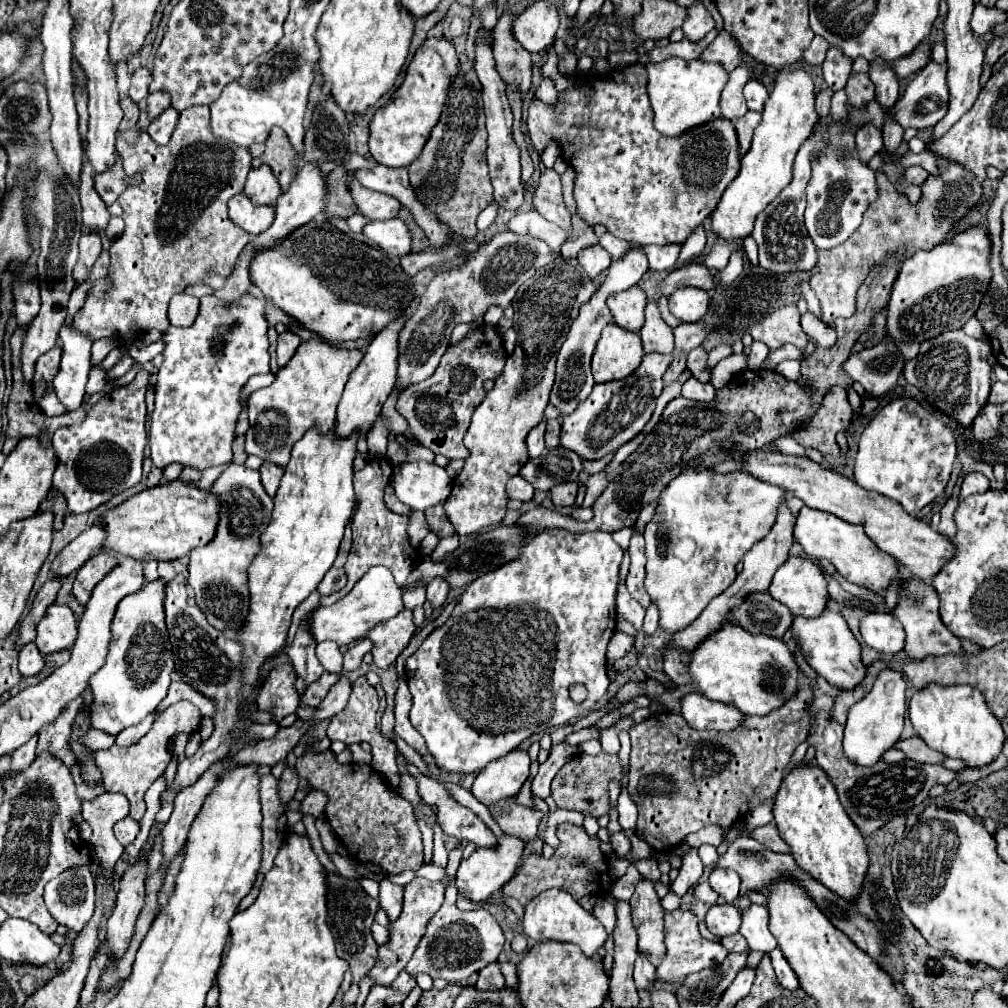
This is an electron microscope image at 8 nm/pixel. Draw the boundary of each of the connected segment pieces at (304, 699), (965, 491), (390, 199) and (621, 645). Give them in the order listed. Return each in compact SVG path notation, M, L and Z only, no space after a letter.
M324 672L320 680L312 682L312 684L306 688L306 692L300 696L300 702L306 704L306 706L314 706L314 708L316 708L316 706L326 698L328 690L330 690L336 682L338 682L338 676L336 676L336 674Z
M972 472L964 478L964 482L960 486L960 500L968 498L972 494L982 494L986 490L990 490L990 480L980 472Z
M356 180L350 182L350 194L352 194L360 214L364 214L368 220L390 220L400 210L400 202L394 196L372 192Z
M614 632L614 636L610 638L608 642L608 652L606 652L606 658L608 660L618 660L622 656L626 656L634 646L634 638L624 634L624 632Z

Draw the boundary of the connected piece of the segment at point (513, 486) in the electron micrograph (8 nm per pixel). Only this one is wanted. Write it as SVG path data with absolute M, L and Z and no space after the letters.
M514 476L506 484L506 494L508 494L508 498L516 498L520 502L530 502L534 496L534 488L520 476Z

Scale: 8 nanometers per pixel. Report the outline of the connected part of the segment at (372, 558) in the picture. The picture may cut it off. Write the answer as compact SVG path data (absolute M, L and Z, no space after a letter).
M370 458L368 464L360 472L354 474L354 490L358 496L358 508L352 518L352 550L344 564L348 582L336 594L322 598L320 606L330 606L336 600L340 600L342 596L346 596L350 592L350 588L376 564L390 568L396 582L400 586L404 586L408 580L408 574L412 572L412 566L416 564L416 558L420 558L420 550L412 548L408 542L408 532L406 532L408 516L398 516L398 514L390 512L382 500L384 490L390 482L390 474L392 474L392 464L386 458Z

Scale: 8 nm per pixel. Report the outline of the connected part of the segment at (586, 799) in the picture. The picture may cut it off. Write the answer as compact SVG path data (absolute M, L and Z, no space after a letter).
M602 750L598 756L590 756L590 754L580 752L570 762L566 762L560 768L560 772L554 776L552 798L558 808L578 810L584 816L600 818L610 812L610 800L608 800L610 780L616 780L620 784L622 778L624 778L624 772L622 772L622 764L620 764L618 754L608 754Z

